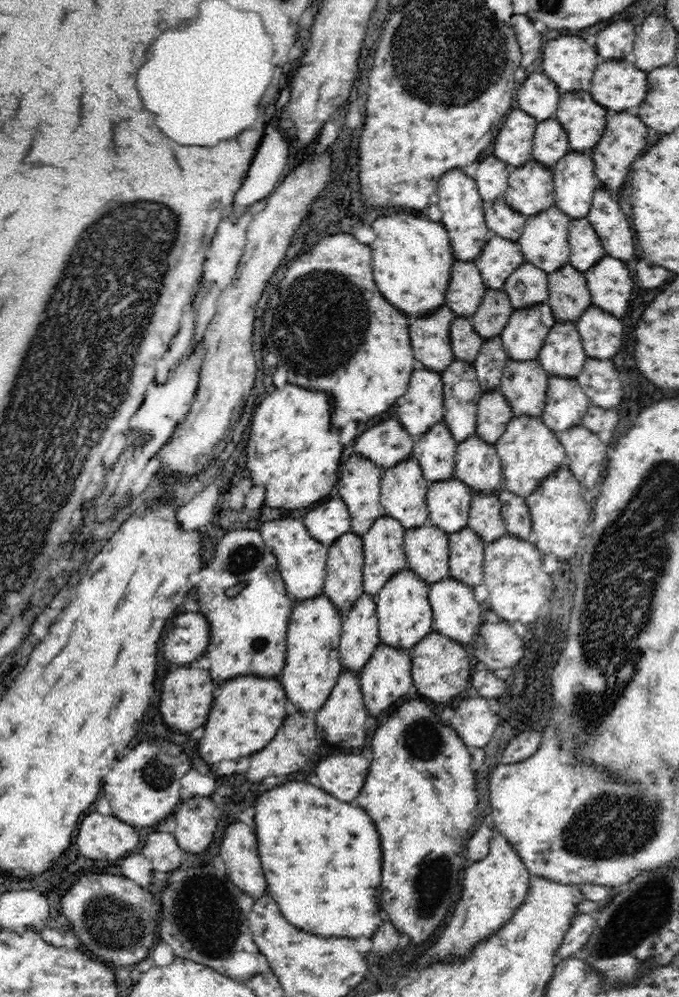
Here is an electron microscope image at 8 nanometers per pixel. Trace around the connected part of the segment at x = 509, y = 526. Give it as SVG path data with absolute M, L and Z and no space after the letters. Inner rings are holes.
M506 489L499 492L502 503L501 513L508 535L524 540L532 539L532 519L525 497L518 496Z

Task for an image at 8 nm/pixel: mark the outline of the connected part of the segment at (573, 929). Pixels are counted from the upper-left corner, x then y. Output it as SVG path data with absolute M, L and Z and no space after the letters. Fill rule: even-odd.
M574 914L570 920L570 926L563 934L561 944L555 950L556 960L566 959L580 950L590 938L590 933L594 932L594 928L596 928L595 916Z

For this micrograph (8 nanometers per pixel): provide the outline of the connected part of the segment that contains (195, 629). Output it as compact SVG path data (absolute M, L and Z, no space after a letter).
M202 614L178 616L164 638L164 656L170 662L184 665L206 654L210 644L210 621Z

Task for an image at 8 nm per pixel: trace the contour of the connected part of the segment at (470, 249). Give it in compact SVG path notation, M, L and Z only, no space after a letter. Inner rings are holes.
M460 167L451 168L444 173L444 176L441 176L437 184L437 191L439 192L438 204L443 212L441 221L448 229L454 258L474 261L492 235L488 225L486 225L486 215L484 215L486 202L478 191L476 179L466 174Z

